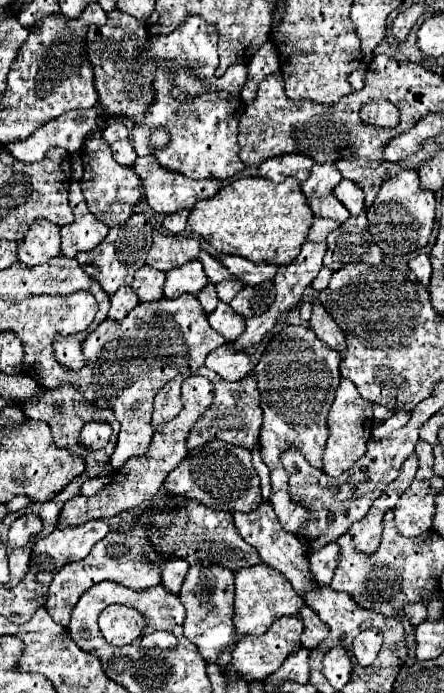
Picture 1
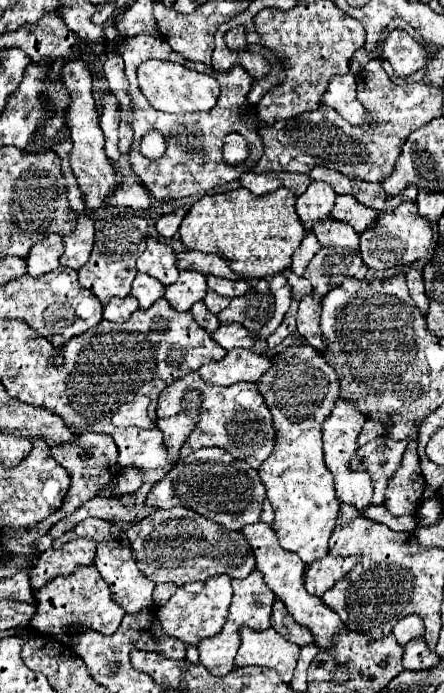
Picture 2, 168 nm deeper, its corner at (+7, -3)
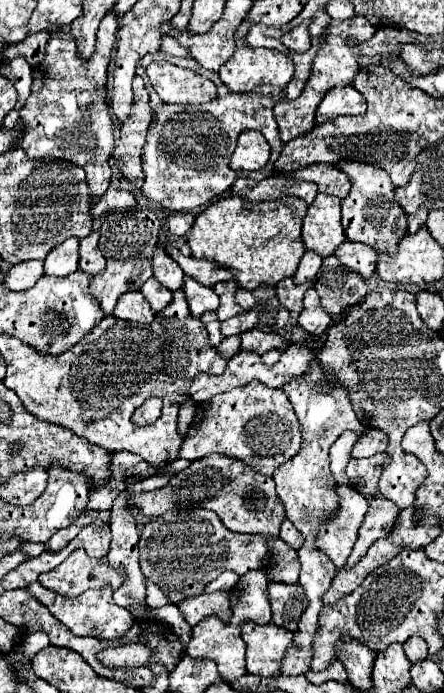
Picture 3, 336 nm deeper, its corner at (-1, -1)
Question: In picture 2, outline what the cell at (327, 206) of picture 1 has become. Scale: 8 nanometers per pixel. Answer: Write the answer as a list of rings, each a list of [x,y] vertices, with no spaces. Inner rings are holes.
[[[322,219],[314,223],[314,235],[318,241],[326,247],[346,247],[346,249],[358,249],[358,233],[348,225],[338,219]]]

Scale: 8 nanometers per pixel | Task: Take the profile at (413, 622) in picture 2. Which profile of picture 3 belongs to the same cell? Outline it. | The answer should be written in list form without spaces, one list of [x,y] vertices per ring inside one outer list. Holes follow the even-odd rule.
[[[410,637],[410,639],[404,643],[404,653],[406,653],[406,657],[408,657],[410,663],[424,661],[424,659],[428,657],[426,641],[420,639],[420,637]]]

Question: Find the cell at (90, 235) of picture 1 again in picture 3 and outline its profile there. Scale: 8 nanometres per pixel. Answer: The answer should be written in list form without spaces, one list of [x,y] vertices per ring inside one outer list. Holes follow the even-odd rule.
[[[92,231],[86,239],[80,241],[80,263],[78,269],[88,273],[90,277],[96,277],[98,273],[104,271],[106,259],[102,257],[98,249],[98,231]]]

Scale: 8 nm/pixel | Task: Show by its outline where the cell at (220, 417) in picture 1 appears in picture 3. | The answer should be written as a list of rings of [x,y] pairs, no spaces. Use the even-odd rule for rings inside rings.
[[[250,381],[228,393],[220,393],[198,405],[196,417],[180,447],[180,457],[200,459],[212,453],[240,459],[254,471],[272,475],[276,467],[300,451],[300,423],[282,389],[270,389],[260,381]]]

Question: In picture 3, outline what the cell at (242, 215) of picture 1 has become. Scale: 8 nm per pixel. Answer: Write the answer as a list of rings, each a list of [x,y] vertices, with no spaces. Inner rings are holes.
[[[230,195],[206,207],[188,233],[192,257],[214,261],[234,275],[242,289],[260,285],[276,285],[280,279],[292,277],[306,253],[300,231],[308,203],[298,197],[280,197],[266,203],[248,203],[244,197]]]

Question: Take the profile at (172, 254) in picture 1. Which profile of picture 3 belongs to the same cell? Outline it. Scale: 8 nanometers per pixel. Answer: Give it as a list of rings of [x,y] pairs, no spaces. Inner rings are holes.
[[[156,247],[154,257],[152,257],[152,269],[154,269],[154,277],[168,287],[170,291],[176,291],[184,285],[184,273],[182,269],[168,257],[168,253],[164,251],[164,247]]]

